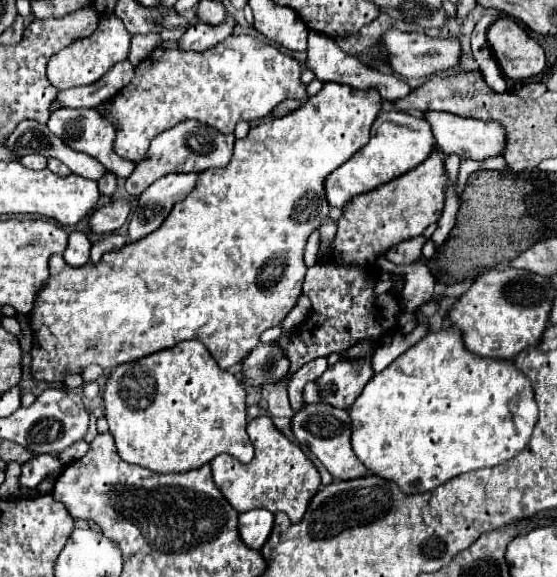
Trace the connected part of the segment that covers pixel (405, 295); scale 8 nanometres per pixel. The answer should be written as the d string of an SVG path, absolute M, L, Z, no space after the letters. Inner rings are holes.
M382 256L376 259L375 264L383 272L392 272L395 275L403 275L405 277L407 287L401 293L401 309L403 311L415 313L419 305L423 305L423 303L433 299L436 280L423 263L393 265L393 263L389 263L385 256Z

